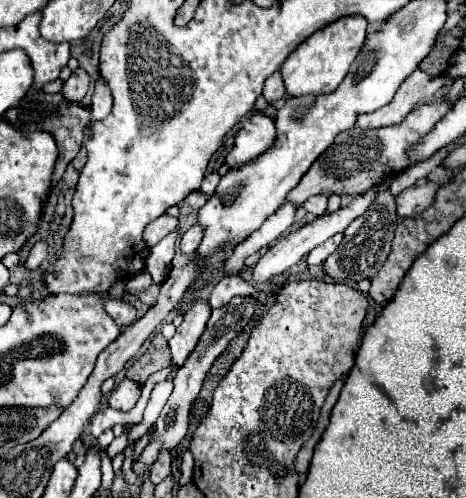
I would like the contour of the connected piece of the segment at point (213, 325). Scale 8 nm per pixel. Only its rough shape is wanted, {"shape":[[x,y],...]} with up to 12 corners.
{"shape":[[236,296],[212,310],[154,436],[132,470],[142,482],[162,450],[188,432],[190,408],[208,370],[248,326],[254,296]]}

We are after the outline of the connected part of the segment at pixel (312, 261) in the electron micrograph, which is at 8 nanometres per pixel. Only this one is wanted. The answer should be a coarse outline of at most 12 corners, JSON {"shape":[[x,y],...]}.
{"shape":[[342,234],[332,236],[308,254],[308,264],[322,264],[340,244]]}

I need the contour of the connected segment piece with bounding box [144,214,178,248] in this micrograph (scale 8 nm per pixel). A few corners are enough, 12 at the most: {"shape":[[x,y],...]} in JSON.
{"shape":[[162,214],[144,228],[148,248],[178,226],[174,216]]}

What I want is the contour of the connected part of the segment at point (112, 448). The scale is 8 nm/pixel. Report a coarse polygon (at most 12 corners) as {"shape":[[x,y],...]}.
{"shape":[[129,428],[115,438],[106,449],[112,459],[122,452],[128,444]]}

